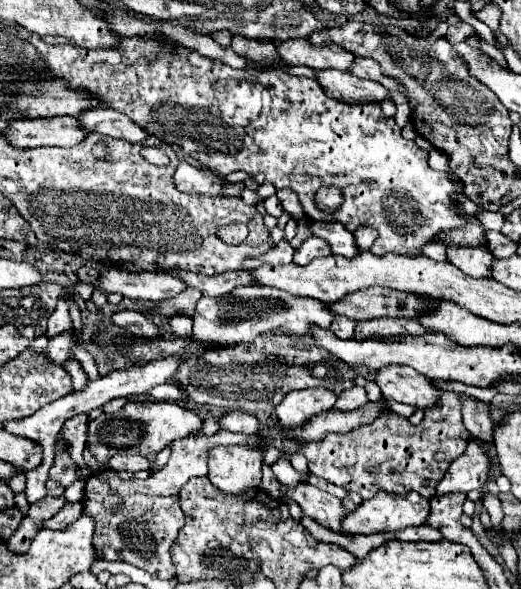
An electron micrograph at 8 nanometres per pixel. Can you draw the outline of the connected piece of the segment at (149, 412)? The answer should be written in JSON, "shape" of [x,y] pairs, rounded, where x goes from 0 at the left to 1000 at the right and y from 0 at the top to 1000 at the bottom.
{"shape":[[[255,679],[240,693],[217,703],[194,703],[171,716],[167,761],[171,767],[205,795],[209,778],[221,771],[271,771],[286,774],[309,767],[340,744],[355,744],[386,730],[390,713],[367,696],[336,683],[301,683],[301,679]]]}

